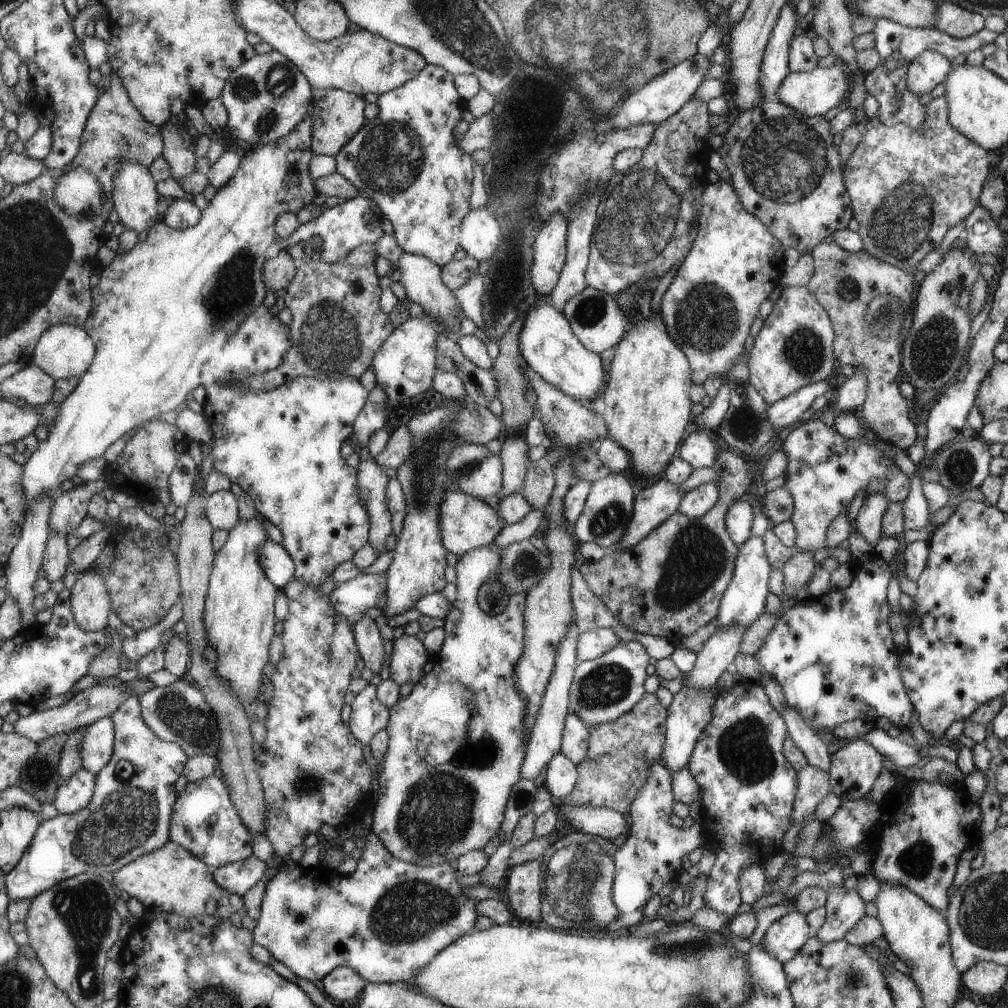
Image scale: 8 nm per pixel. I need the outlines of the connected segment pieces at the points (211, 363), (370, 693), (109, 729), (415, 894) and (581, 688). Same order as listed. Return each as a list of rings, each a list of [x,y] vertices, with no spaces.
[[[265,307],[255,308],[254,312],[251,312],[229,336],[223,336],[221,331],[215,332],[215,334],[209,338],[207,348],[209,348],[209,352],[211,352],[211,356],[199,366],[197,384],[202,385],[206,391],[201,414],[204,416],[209,430],[211,430],[211,443],[209,446],[211,451],[209,455],[212,459],[212,468],[215,468],[219,474],[227,476],[229,483],[237,484],[243,493],[251,498],[256,514],[263,516],[263,518],[279,529],[283,537],[280,546],[287,552],[287,555],[291,558],[294,565],[293,578],[295,578],[295,580],[305,581],[313,587],[319,587],[334,574],[335,568],[337,568],[341,562],[349,561],[349,558],[367,542],[367,530],[369,530],[367,514],[349,514],[349,508],[351,508],[353,504],[359,504],[359,498],[361,498],[361,488],[359,488],[358,484],[358,470],[356,468],[349,468],[349,466],[345,464],[345,460],[339,456],[339,450],[341,444],[343,444],[343,442],[347,440],[347,436],[351,434],[353,420],[357,419],[358,413],[362,411],[362,408],[366,405],[369,391],[358,379],[350,378],[349,376],[328,378],[324,374],[309,370],[307,366],[301,366],[301,364],[297,364],[295,368],[283,368],[283,370],[299,370],[299,374],[293,376],[289,382],[285,382],[285,384],[281,384],[273,390],[265,392],[245,392],[243,388],[239,388],[238,381],[242,380],[243,376],[254,376],[264,371],[279,368],[279,366],[283,366],[282,360],[285,360],[287,352],[289,352],[289,354],[291,354],[291,352],[297,352],[297,346],[290,343],[289,330],[287,327],[281,324],[277,317],[271,316]]]
[[[366,685],[351,702],[349,725],[351,733],[363,742],[370,743],[373,734],[385,729],[389,710],[377,702],[375,686]]]
[[[101,718],[98,722],[87,726],[81,744],[81,760],[83,767],[95,775],[110,764],[114,756],[115,724],[110,718]]]
[[[370,829],[363,840],[365,844],[355,856],[357,868],[351,874],[342,875],[328,870],[325,864],[302,869],[289,858],[279,858],[264,834],[253,836],[253,855],[277,870],[265,884],[260,915],[253,928],[254,944],[267,949],[273,959],[300,979],[311,983],[321,981],[336,967],[344,965],[368,983],[410,980],[425,968],[433,955],[438,955],[459,936],[472,932],[478,916],[478,901],[467,896],[466,888],[457,883],[458,874],[452,863],[421,866],[395,859]]]
[[[617,640],[615,646],[595,659],[577,663],[568,691],[567,714],[575,714],[587,726],[609,724],[633,710],[643,698],[647,652],[639,642]]]

